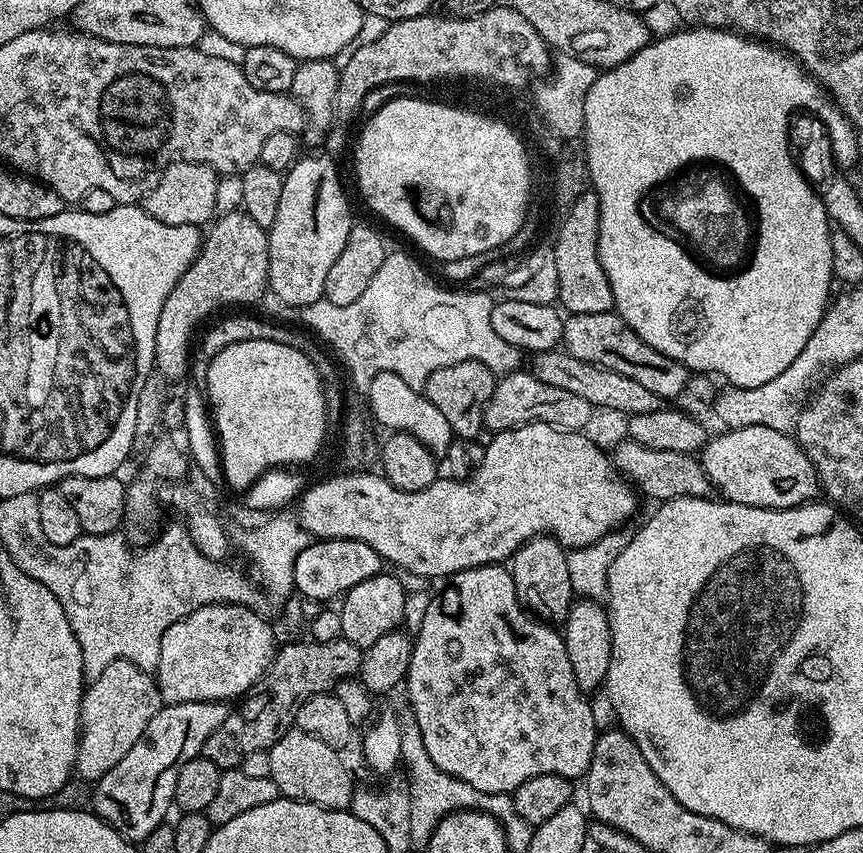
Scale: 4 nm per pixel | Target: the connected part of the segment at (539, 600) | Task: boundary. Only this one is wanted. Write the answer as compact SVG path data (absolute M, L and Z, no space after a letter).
M533 536L510 557L510 571L521 604L536 619L553 626L563 625L574 599L568 552L564 545L552 536Z

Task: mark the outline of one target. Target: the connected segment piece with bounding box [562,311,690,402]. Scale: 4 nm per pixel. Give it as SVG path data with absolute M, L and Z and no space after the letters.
M615 311L602 314L569 315L564 321L563 351L574 354L574 358L582 358L582 362L590 362L594 366L602 366L606 370L614 370L614 374L626 374L626 378L646 386L651 393L660 396L664 402L672 402L675 396L684 396L690 369L682 362L654 350Z

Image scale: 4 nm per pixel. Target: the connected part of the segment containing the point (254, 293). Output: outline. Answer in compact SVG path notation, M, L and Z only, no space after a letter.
M243 210L222 216L207 229L209 232L203 237L196 260L186 270L186 274L178 278L174 290L170 290L162 306L162 314L158 314L154 368L172 382L187 374L188 364L190 368L190 349L197 335L196 327L215 308L223 304L252 304L268 288L267 231Z

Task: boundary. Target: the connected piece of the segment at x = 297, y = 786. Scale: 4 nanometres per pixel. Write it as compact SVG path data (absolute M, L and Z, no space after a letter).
M292 727L273 748L270 754L270 776L278 786L281 797L301 800L304 804L317 804L335 812L351 809L354 783L344 760L337 749L326 746L314 734L306 734L301 728Z

